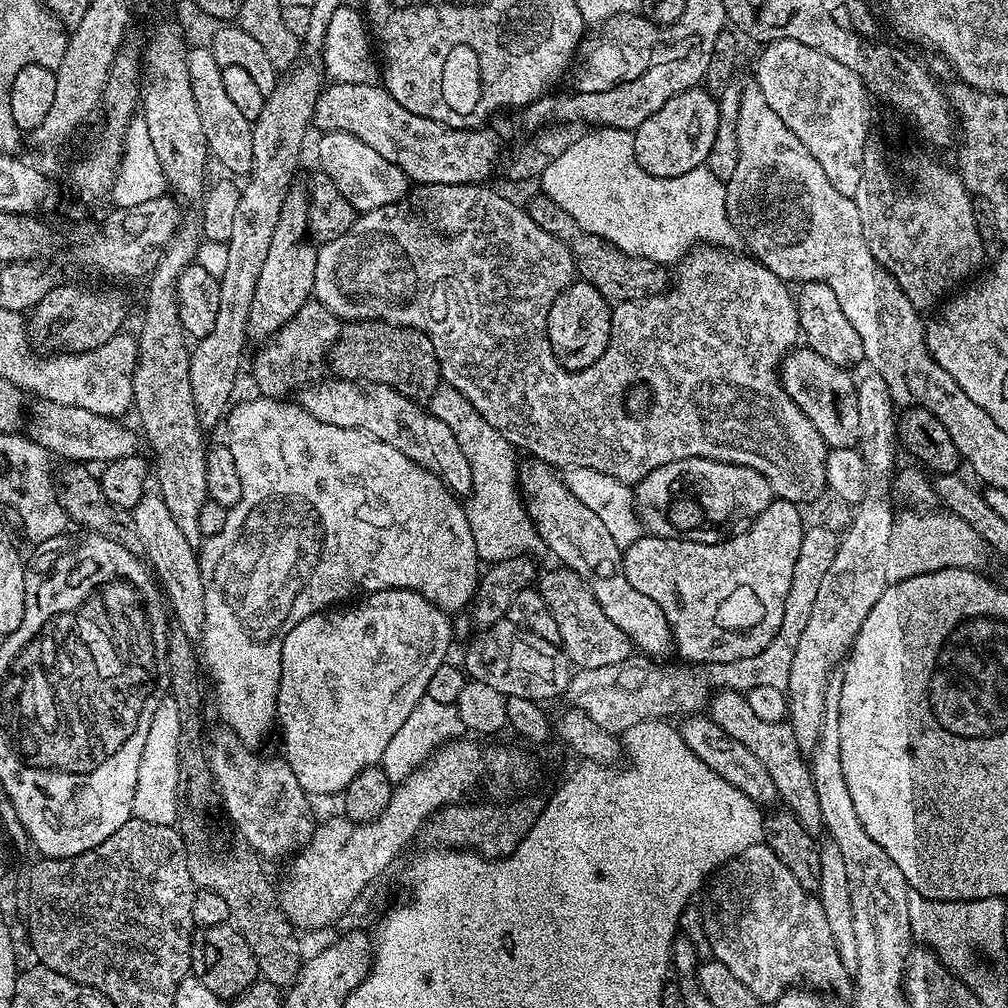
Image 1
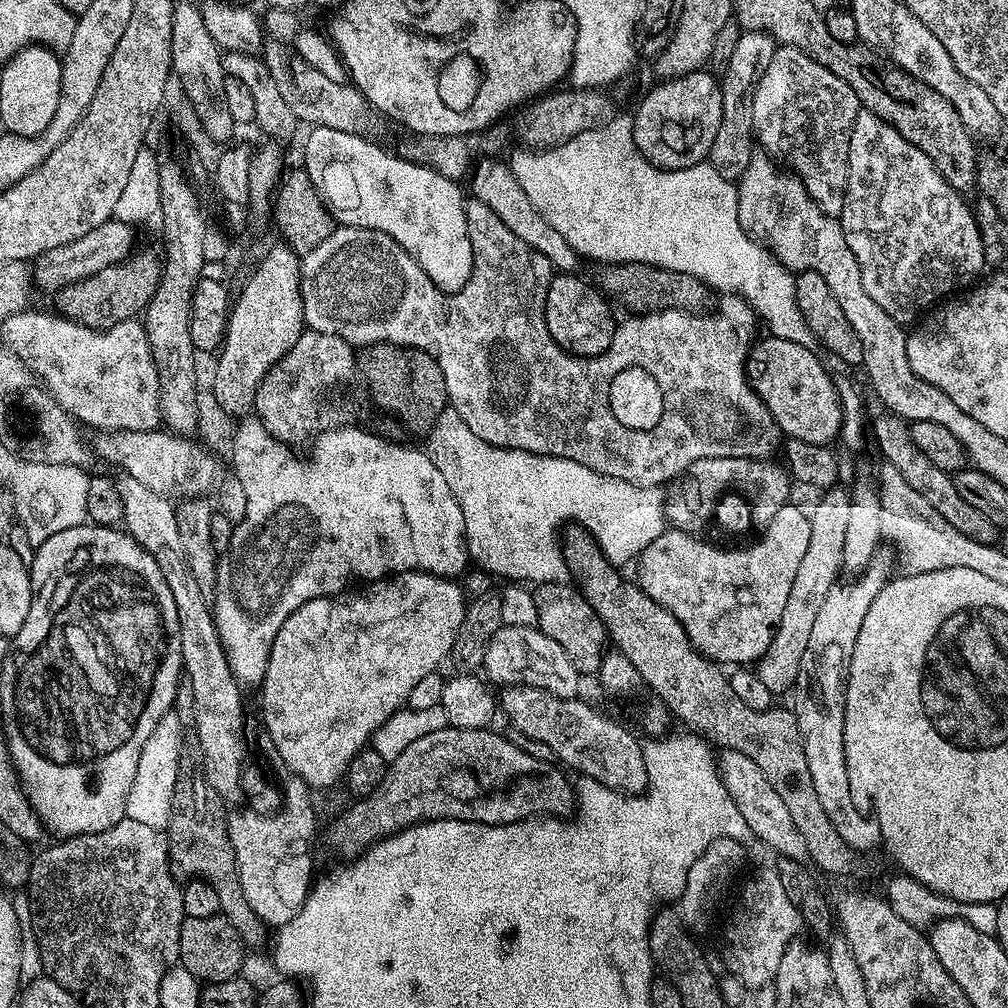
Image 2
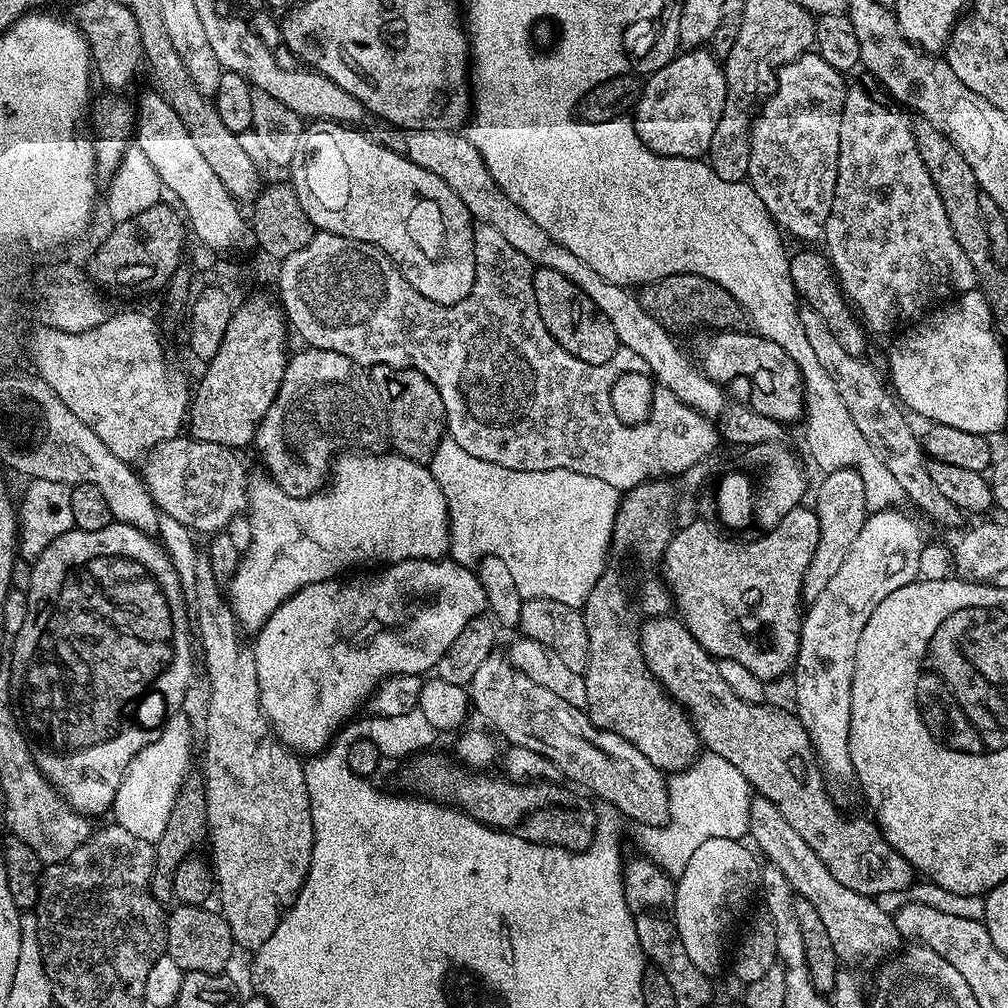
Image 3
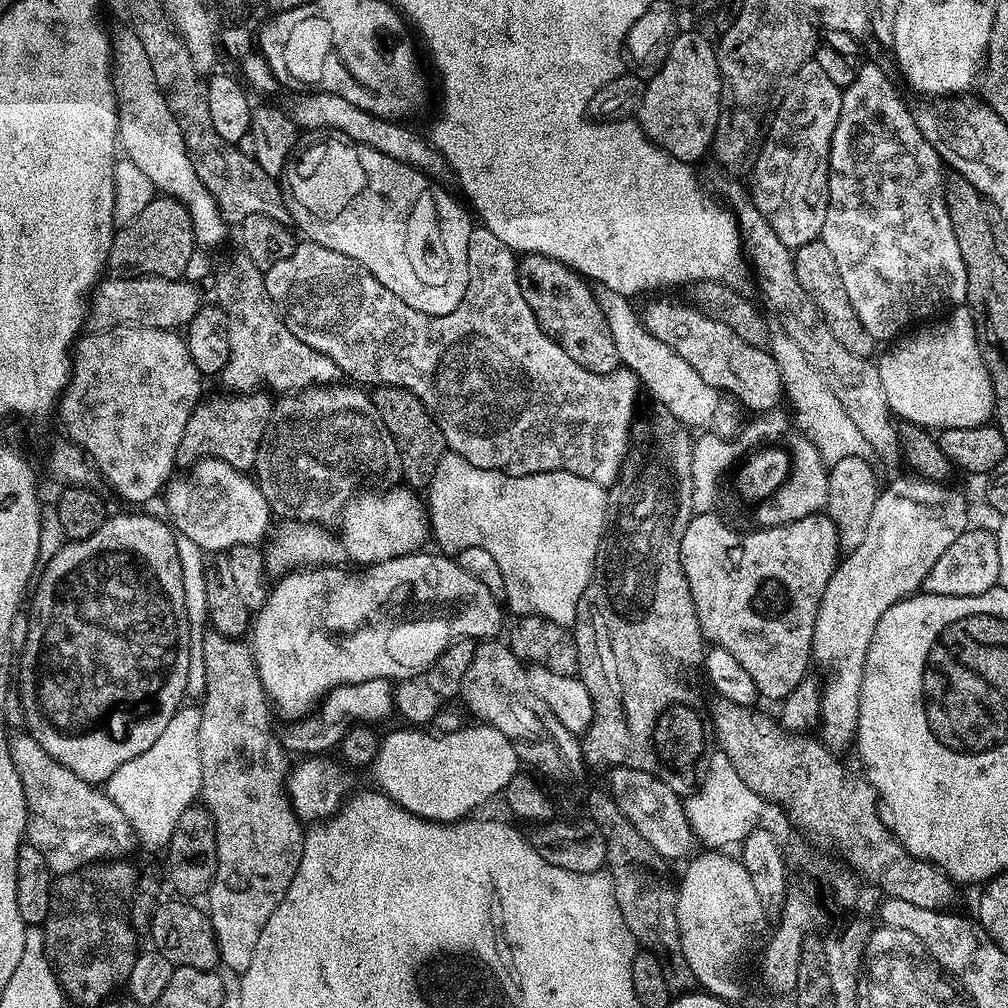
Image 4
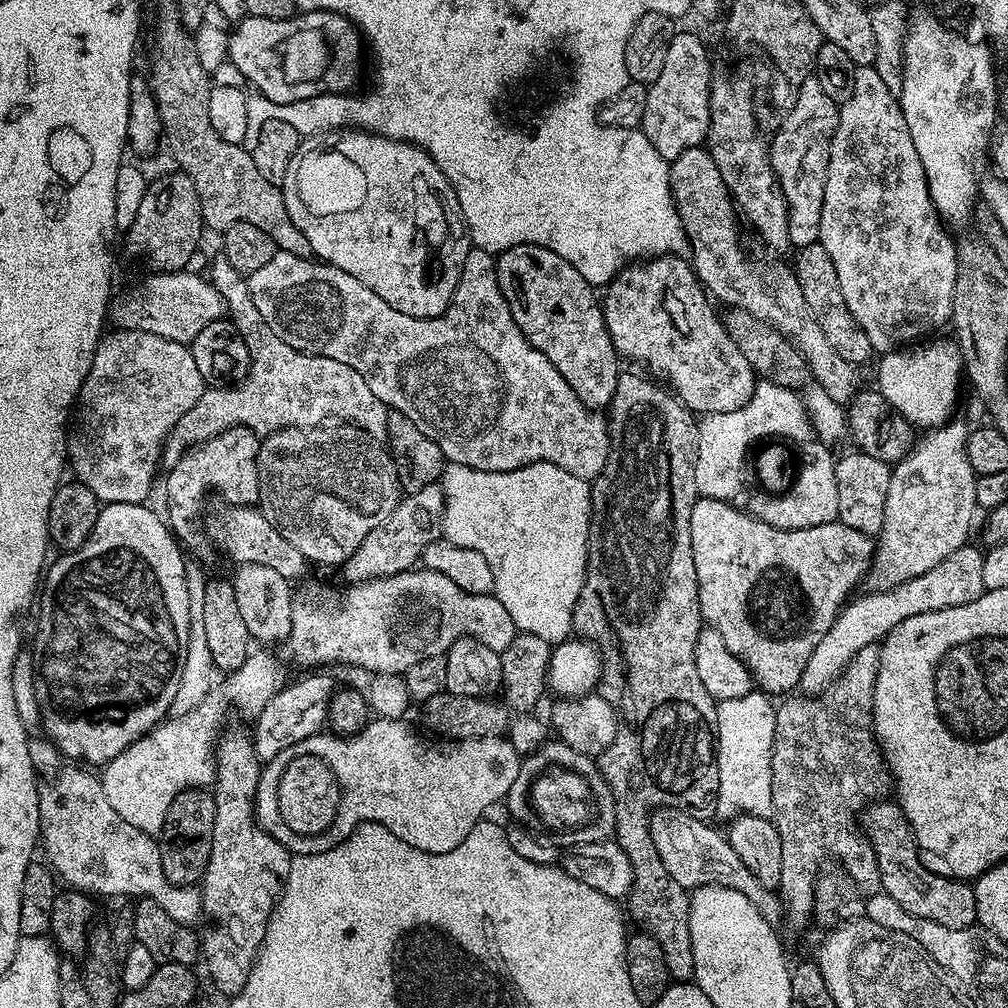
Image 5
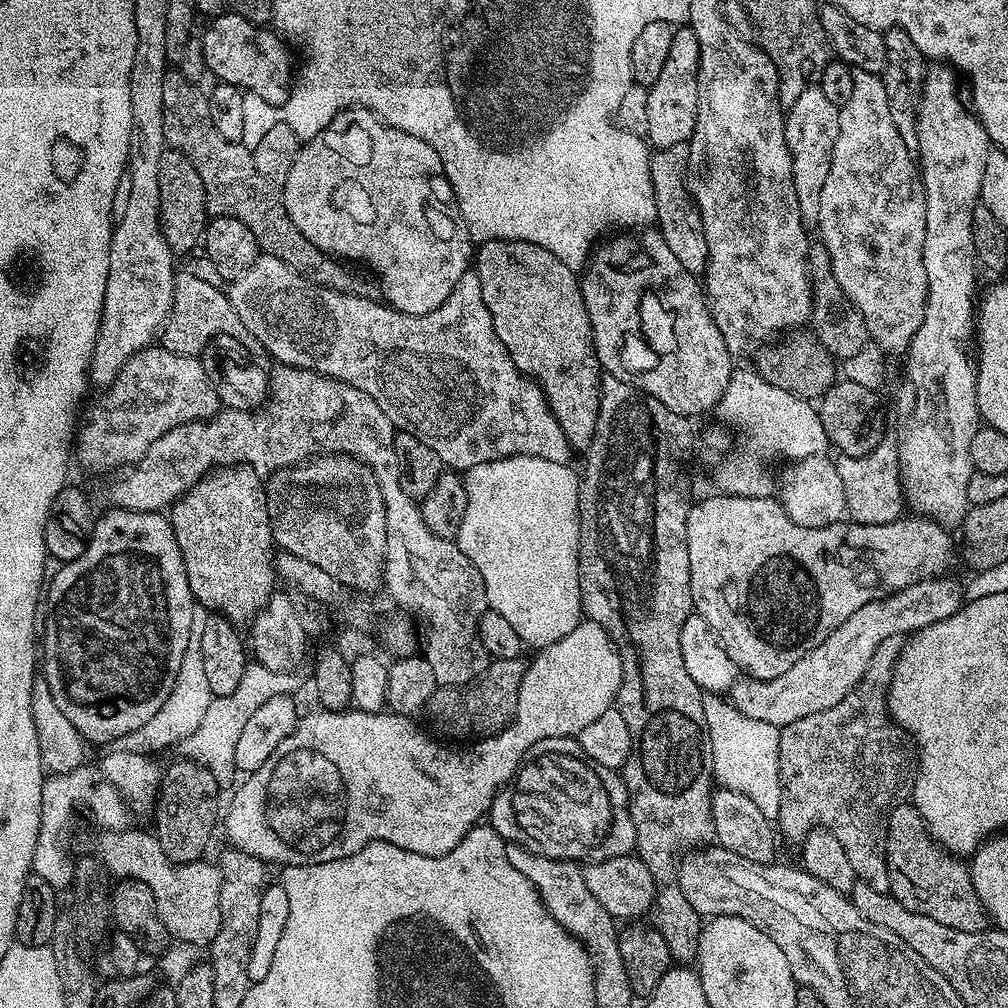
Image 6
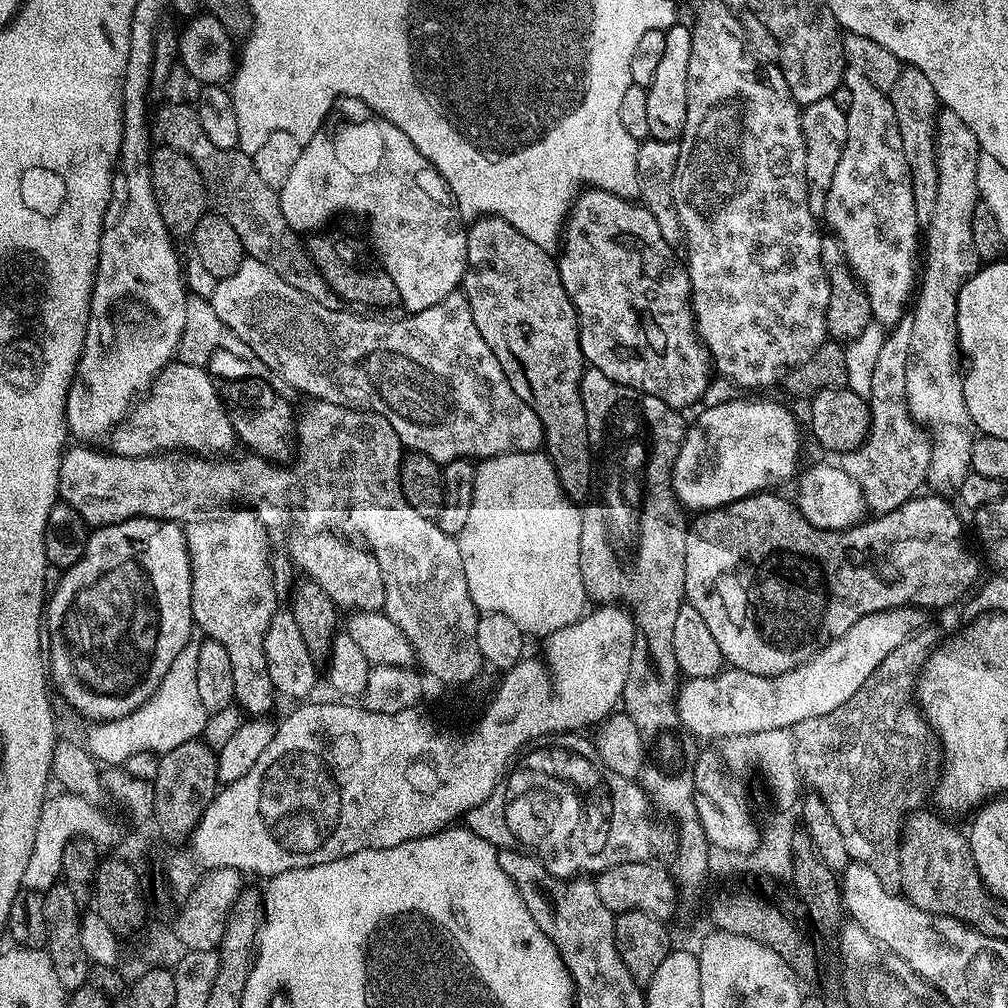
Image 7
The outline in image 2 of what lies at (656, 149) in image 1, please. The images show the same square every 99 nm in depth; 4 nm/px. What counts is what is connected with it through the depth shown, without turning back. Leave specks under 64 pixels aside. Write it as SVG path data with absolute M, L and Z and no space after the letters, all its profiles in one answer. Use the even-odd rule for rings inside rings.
M708 70L691 72L685 76L673 76L659 81L657 88L652 88L640 100L636 108L636 117L630 127L630 138L655 168L669 168L671 172L679 168L689 168L695 164L705 163L710 146L714 146L714 134L722 122L722 94L720 80L712 77Z

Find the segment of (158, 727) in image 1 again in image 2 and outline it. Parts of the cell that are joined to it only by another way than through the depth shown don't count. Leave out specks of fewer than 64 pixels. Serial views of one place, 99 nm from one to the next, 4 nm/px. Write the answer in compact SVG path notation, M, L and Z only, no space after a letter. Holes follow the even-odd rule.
M174 710L165 711L158 726L154 726L154 734L150 734L150 738L146 738L146 746L142 746L138 770L134 774L134 786L130 786L130 794L126 798L127 819L142 822L145 826L167 829L170 802L174 798L178 778L181 746L182 726L178 722L178 714Z

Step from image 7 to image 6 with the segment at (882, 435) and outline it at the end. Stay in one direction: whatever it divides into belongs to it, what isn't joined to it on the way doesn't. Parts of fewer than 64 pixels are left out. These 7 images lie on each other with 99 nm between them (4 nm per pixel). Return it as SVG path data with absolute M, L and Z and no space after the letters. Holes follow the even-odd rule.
M885 442L865 456L835 457L842 490L846 490L847 515L857 524L885 524L901 519L905 511L904 484L900 480L900 454L895 443Z

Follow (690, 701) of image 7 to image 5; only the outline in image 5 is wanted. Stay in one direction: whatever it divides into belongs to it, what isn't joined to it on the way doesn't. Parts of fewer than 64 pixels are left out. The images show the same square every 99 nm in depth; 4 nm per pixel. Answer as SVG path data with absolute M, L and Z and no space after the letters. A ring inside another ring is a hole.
M965 546L954 550L954 554L938 562L938 566L926 570L926 574L918 574L918 578L910 578L890 590L872 590L867 593L869 596L857 595L849 599L841 608L834 626L830 626L830 630L822 634L822 642L814 646L814 654L810 654L806 670L802 670L799 691L804 691L801 693L809 697L819 696L829 684L840 677L846 665L856 657L858 650L862 650L862 646L883 641L888 632L898 626L898 622L914 618L914 614L926 614L930 610L953 608L966 602L974 602L974 598L986 591L982 578L985 553L972 547Z

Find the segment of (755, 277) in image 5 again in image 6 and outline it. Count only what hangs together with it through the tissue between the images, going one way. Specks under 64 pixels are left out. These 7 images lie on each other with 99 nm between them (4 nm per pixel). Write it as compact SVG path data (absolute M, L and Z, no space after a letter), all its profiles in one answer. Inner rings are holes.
M679 144L657 148L651 153L651 158L650 182L654 186L654 206L657 207L655 223L658 231L662 238L666 238L666 246L670 246L670 251L676 255L678 262L682 262L682 266L686 266L686 270L693 274L703 273L708 267L708 247L700 212L696 209L692 195L688 193L688 146Z

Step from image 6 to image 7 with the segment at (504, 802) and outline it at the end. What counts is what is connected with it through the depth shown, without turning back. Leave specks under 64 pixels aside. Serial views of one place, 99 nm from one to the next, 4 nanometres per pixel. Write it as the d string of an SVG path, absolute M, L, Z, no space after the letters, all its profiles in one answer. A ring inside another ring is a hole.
M553 734L540 736L517 755L514 767L497 784L495 790L466 817L466 826L478 838L486 838L497 850L509 848L532 856L550 874L562 880L588 878L604 871L604 858L596 858L600 852L600 824L606 826L606 798L598 784L596 772L592 772L594 744L583 740L580 734Z

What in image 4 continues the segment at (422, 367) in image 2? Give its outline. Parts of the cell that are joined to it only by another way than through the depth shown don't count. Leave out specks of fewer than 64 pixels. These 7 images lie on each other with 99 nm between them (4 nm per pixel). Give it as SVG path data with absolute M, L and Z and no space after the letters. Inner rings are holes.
M380 386L371 393L374 406L379 410L383 425L394 440L397 463L414 482L425 483L437 468L438 462L447 451L445 436L436 426L427 406L413 392L404 388Z

